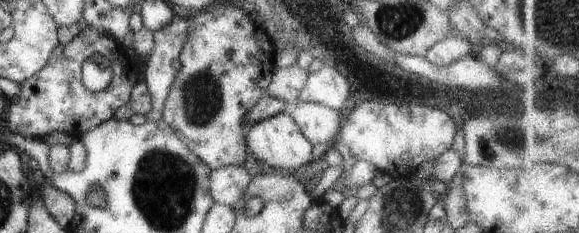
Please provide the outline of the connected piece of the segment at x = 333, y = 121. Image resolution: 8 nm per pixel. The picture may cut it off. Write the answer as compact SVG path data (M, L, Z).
M297 101L289 113L291 121L312 145L317 142L331 145L338 136L340 113L336 109L323 104Z

